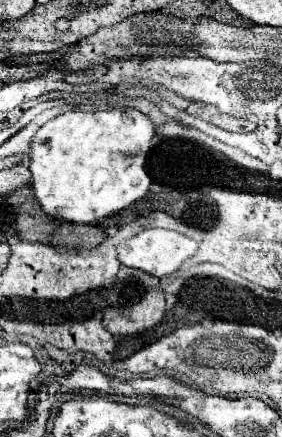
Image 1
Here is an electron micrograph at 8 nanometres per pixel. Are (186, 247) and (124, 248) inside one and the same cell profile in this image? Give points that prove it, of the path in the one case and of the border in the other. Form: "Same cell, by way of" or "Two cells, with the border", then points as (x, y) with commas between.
Same cell, by way of (174, 242), (123, 253)

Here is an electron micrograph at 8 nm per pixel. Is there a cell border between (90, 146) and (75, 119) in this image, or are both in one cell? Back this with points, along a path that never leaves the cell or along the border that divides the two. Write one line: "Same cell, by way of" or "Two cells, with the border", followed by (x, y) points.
Same cell, by way of (79, 133)

